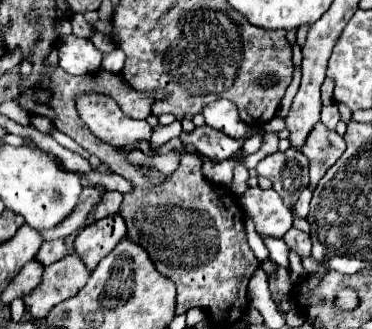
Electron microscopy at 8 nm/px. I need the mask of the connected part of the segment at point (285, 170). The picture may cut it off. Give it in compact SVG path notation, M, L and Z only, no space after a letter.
M292 147L284 153L276 151L264 157L256 165L256 171L272 181L272 189L282 197L288 209L294 207L300 191L308 187L308 159Z

